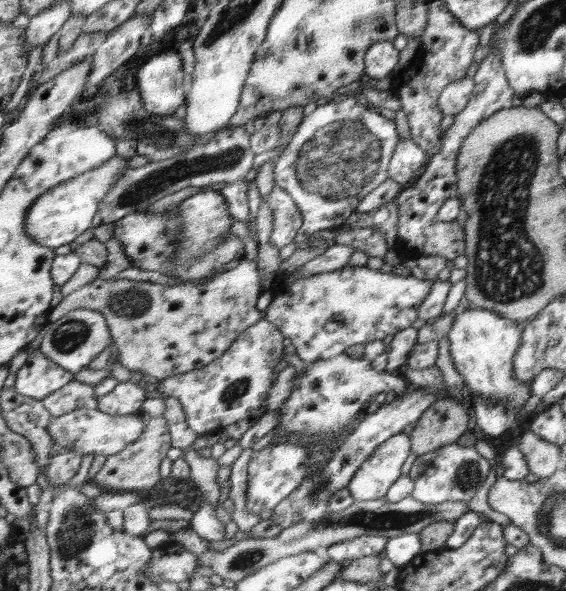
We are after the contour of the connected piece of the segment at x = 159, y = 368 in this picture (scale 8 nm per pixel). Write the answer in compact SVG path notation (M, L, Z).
M240 259L238 266L206 283L164 286L134 280L102 280L79 288L53 308L51 322L78 309L102 311L112 322L112 335L122 350L122 364L132 373L142 372L159 380L204 369L219 361L244 332L260 318L256 300L260 292L253 260Z

